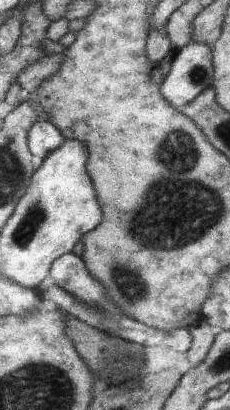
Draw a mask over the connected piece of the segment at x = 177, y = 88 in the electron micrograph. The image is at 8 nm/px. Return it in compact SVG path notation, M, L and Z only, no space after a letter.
M204 42L188 44L176 51L170 72L160 88L162 96L176 108L182 110L186 102L194 100L212 82L210 46Z

